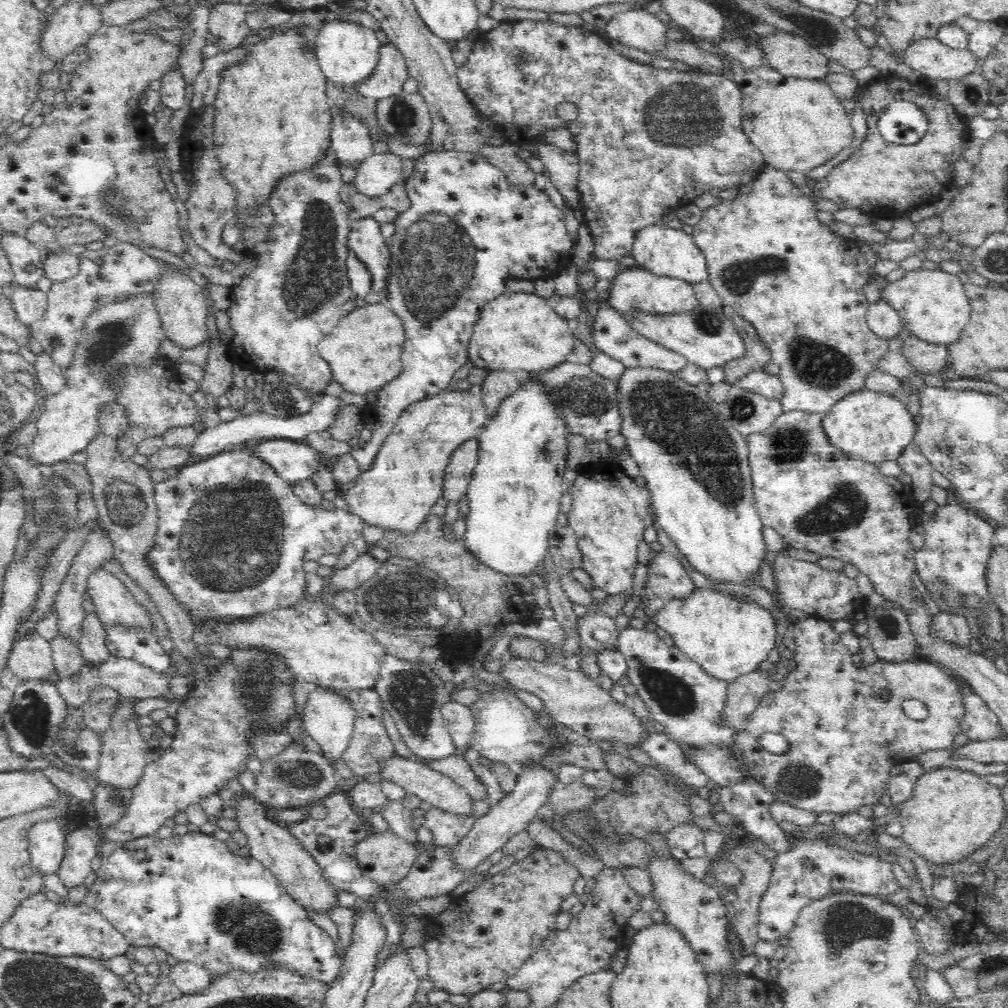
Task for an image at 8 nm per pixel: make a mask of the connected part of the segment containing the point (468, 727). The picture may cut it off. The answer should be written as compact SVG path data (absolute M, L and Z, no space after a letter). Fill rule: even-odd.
M450 700L442 705L440 712L456 747L468 749L475 729L473 712L466 705Z

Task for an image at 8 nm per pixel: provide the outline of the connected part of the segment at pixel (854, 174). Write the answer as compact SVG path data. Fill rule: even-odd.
M882 74L882 78L878 76L870 86L865 85L858 88L855 96L857 96L867 122L867 133L864 144L862 144L862 152L854 152L846 162L831 169L826 177L817 181L811 194L818 199L832 200L840 210L856 208L873 217L888 217L892 220L904 218L911 209L926 204L930 200L930 196L940 195L942 186L951 179L949 166L962 152L962 145L968 137L967 124L960 120L956 109L949 101L936 100L930 95L927 87L918 86L917 82L910 82L905 78L898 79L896 76L883 76ZM894 101L912 101L924 113L924 117L928 121L928 128L926 136L922 137L920 142L908 144L908 146L892 144L881 135L878 120L885 108Z

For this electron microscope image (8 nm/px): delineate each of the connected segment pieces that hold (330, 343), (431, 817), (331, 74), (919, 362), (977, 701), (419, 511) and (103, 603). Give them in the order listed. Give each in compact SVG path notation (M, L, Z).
M366 304L362 308L356 308L348 316L338 322L331 334L328 334L317 346L318 354L328 363L328 370L332 371L332 381L342 386L343 392L350 394L366 395L369 392L380 392L386 384L391 383L400 372L403 371L401 361L406 342L405 329L402 320L390 310L389 306Z
M431 808L425 818L425 827L432 832L434 847L454 847L475 824L474 819L461 819Z
M337 20L324 22L319 27L314 41L317 44L315 58L325 79L338 83L346 90L356 90L360 83L370 79L382 58L382 44L376 36L376 31L367 29L359 23Z
M914 336L907 338L903 353L907 361L924 374L942 375L946 362L950 360L949 347L925 344Z
M962 689L966 696L967 718L963 722L964 734L972 741L991 740L1000 738L1002 726L997 714L976 693Z
M478 384L463 393L444 391L412 404L400 415L372 464L356 479L354 488L341 492L349 510L384 533L415 535L427 521L432 506L443 496L445 468L452 452L470 436L478 435L489 421L484 406L483 385Z
M104 567L96 568L86 580L86 592L95 606L95 613L103 624L121 622L122 624L144 624L151 628L148 612L126 589L115 575Z

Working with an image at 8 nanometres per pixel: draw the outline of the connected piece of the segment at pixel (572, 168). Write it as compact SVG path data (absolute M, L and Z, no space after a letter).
M538 138L535 146L539 150L539 158L550 172L552 186L562 194L565 204L576 212L581 208L581 195L578 194L579 172L578 157L568 155L554 145L542 145Z

